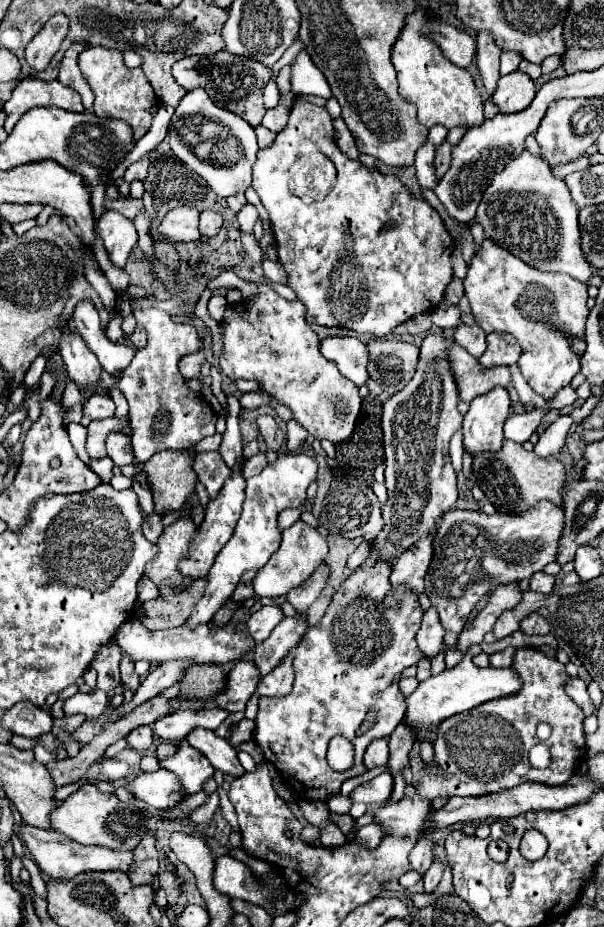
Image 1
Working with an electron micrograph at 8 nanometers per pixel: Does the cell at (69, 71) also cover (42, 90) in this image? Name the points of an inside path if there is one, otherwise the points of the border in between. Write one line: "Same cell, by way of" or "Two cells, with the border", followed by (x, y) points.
Two cells, with the border (58, 80), (63, 85), (79, 93), (86, 112)

